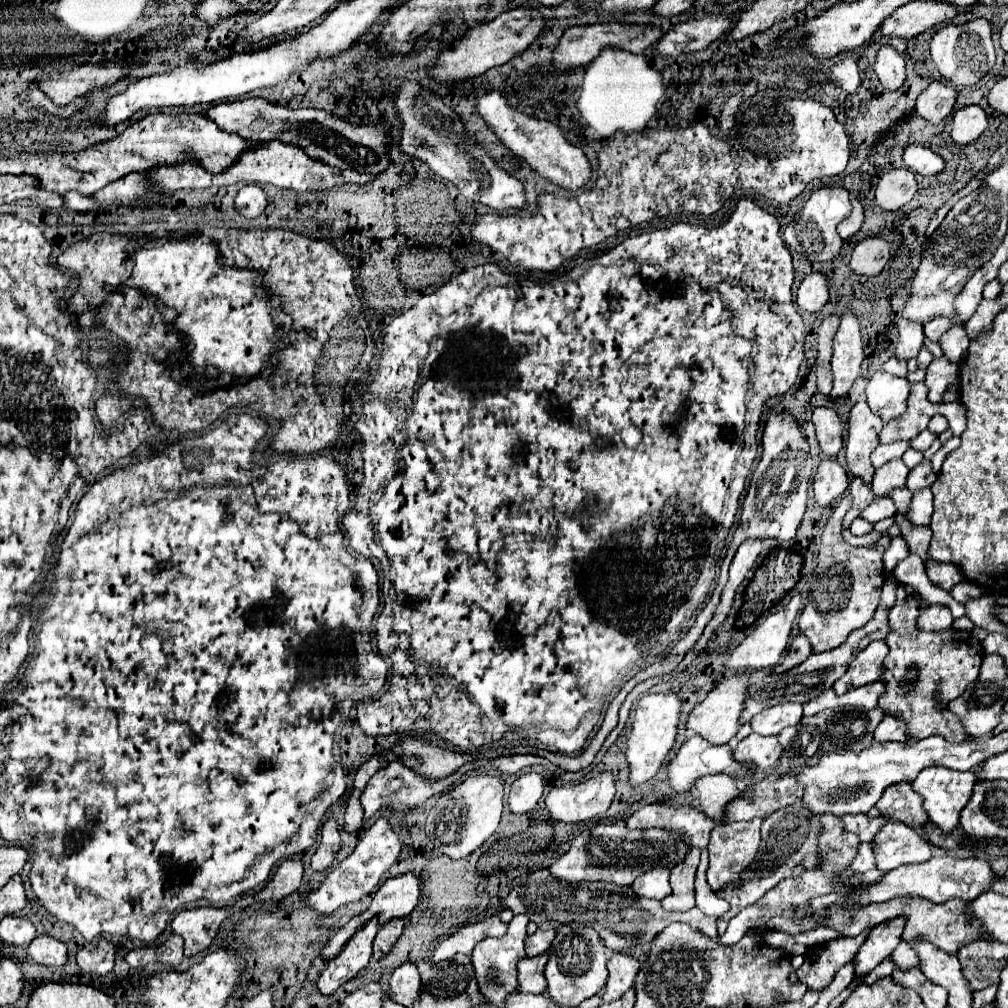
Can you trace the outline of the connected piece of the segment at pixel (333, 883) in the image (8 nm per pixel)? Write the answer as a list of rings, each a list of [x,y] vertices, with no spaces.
[[[380,816],[368,830],[362,832],[354,852],[348,858],[344,858],[342,862],[338,862],[336,868],[332,868],[332,872],[320,882],[318,890],[312,890],[302,900],[302,904],[310,910],[316,910],[318,914],[332,914],[334,910],[338,910],[340,906],[344,906],[348,902],[358,902],[362,896],[374,892],[382,874],[398,860],[400,850],[402,850],[402,842],[400,842],[398,834],[394,832],[394,828],[386,820],[386,816]]]

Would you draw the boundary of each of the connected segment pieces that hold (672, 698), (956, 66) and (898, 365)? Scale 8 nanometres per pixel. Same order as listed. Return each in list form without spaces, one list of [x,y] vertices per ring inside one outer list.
[[[660,692],[660,694],[646,694],[638,706],[636,706],[636,716],[632,724],[632,734],[628,738],[628,750],[626,758],[630,764],[630,784],[642,784],[650,780],[662,762],[666,760],[668,752],[672,750],[676,736],[678,736],[678,722],[680,722],[680,710],[682,702],[678,694],[674,692]]]
[[[976,18],[966,24],[946,24],[934,32],[930,52],[942,78],[950,80],[952,84],[976,84],[984,74],[988,74],[996,60],[990,22],[986,18]]]
[[[890,358],[886,364],[884,364],[884,372],[888,374],[894,374],[894,376],[906,376],[906,362],[904,360],[898,360],[898,358]]]

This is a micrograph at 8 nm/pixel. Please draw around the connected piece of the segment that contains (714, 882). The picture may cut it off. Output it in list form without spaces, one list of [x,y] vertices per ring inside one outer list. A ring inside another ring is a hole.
[[[760,818],[748,820],[748,822],[736,822],[736,824],[722,824],[712,830],[712,838],[708,844],[710,852],[710,864],[706,870],[708,884],[714,892],[722,890],[724,886],[740,886],[740,874],[744,874],[750,864],[756,860],[756,852],[760,846]]]

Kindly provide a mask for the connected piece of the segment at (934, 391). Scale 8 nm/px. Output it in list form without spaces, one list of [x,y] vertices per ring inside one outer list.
[[[934,358],[926,370],[926,384],[928,384],[928,400],[932,404],[942,404],[942,396],[946,388],[956,382],[958,378],[958,364],[952,364],[948,358]]]

